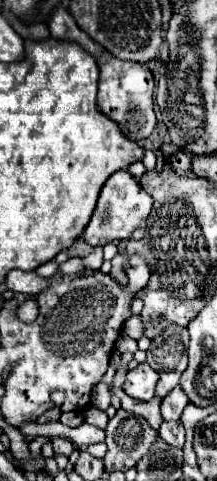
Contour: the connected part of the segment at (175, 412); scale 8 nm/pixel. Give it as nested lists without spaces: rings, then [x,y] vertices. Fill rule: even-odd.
[[[177,386],[177,388],[163,400],[163,404],[161,404],[161,416],[163,416],[163,420],[167,420],[167,422],[169,422],[169,420],[179,420],[187,404],[189,404],[189,400],[185,398],[185,392]]]

